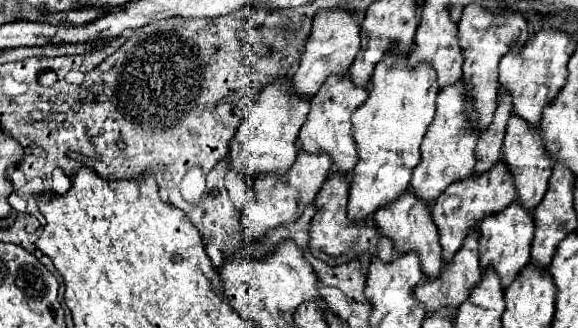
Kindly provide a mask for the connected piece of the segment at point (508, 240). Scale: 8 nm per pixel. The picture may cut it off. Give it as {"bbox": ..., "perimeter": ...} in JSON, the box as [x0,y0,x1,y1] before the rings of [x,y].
{"bbox":[480,202,534,288],"perimeter":[[[518,202],[510,204],[506,210],[488,216],[480,222],[480,268],[488,270],[492,268],[500,282],[502,288],[510,286],[510,282],[514,282],[514,274],[518,274],[518,270],[522,270],[522,266],[526,266],[526,262],[530,262],[530,244],[534,238],[534,220],[528,214],[528,210],[524,210],[522,206],[518,206]]]}

